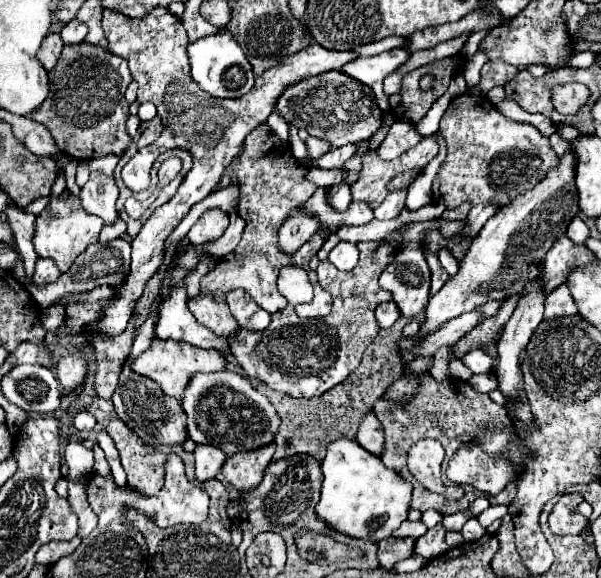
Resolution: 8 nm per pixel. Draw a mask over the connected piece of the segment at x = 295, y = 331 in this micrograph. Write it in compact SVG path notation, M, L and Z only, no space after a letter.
M359 242L359 264L349 270L349 272L341 272L337 270L329 260L319 262L319 284L331 292L333 296L333 310L329 316L325 318L297 318L295 310L289 310L289 306L277 314L273 314L271 324L261 330L261 332L251 332L247 328L239 328L237 336L233 336L233 340L227 340L235 360L239 362L239 366L245 370L245 374L249 378L257 378L261 382L265 382L269 388L279 390L283 394L291 394L295 398L313 398L313 396L321 396L327 390L331 390L335 384L343 382L361 362L363 350L375 340L377 332L379 332L379 324L375 322L375 306L381 302L391 300L391 292L385 292L383 288L379 288L379 276L385 270L385 266L393 260L395 250L385 242Z

